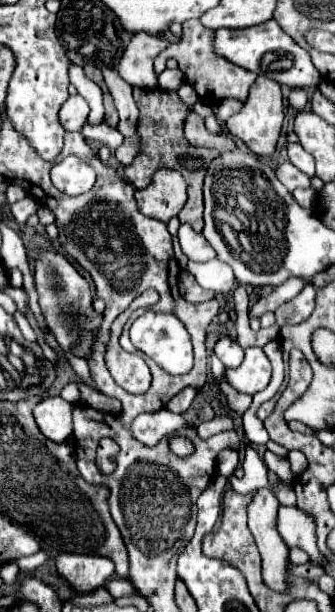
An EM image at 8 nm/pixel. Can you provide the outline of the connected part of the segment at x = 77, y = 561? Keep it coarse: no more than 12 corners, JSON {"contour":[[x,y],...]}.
{"contour":[[60,553],[56,569],[70,589],[90,593],[114,577],[100,555]]}

